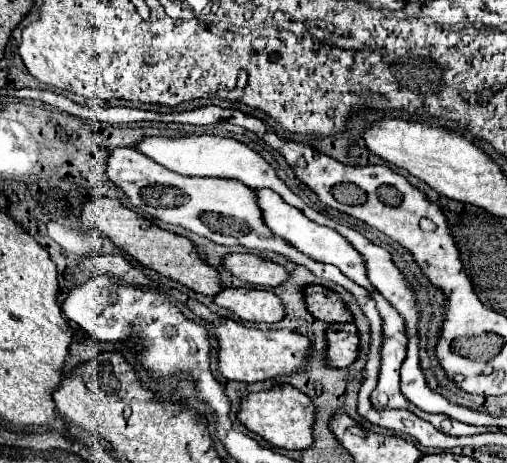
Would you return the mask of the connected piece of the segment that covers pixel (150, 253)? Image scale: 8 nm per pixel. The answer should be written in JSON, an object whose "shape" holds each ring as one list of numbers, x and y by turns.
{"shape":[[109,197,91,199,85,205,85,213,81,215,79,223,81,223,81,229,85,229,85,231,91,231,91,229,97,227,117,247,121,247,131,257,135,257,143,267,153,269,153,271,157,271,157,273,161,273,165,277,171,277,171,279,187,285,195,293,203,293,207,297,215,297,223,289,217,269,213,269,205,261,205,257,199,255,197,245,189,237,175,235,171,231,163,231,161,227,149,223,145,217,141,217,135,211,127,209,125,205,121,205,119,199,109,199]]}

